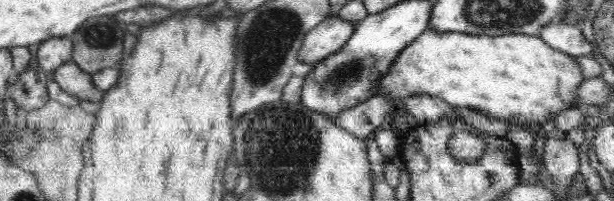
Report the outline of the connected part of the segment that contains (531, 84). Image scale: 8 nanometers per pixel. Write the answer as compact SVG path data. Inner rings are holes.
M427 28L415 41L412 41L402 52L399 52L399 57L395 63L391 64L389 72L385 73L378 81L378 93L377 95L387 95L389 101L405 101L405 97L409 95L415 95L415 93L426 93L433 97L440 97L443 101L449 103L454 107L467 107L469 109L475 109L479 113L485 114L491 118L503 121L520 121L524 124L543 124L549 120L549 117L553 113L563 112L563 109L569 109L571 107L579 107L578 87L583 84L583 77L581 77L581 69L577 67L575 59L569 53L561 53L558 49L553 49L550 45L547 45L538 35L531 35L525 33L505 33L505 35L488 36L488 35L475 35L459 32L437 32L432 31L431 28Z

